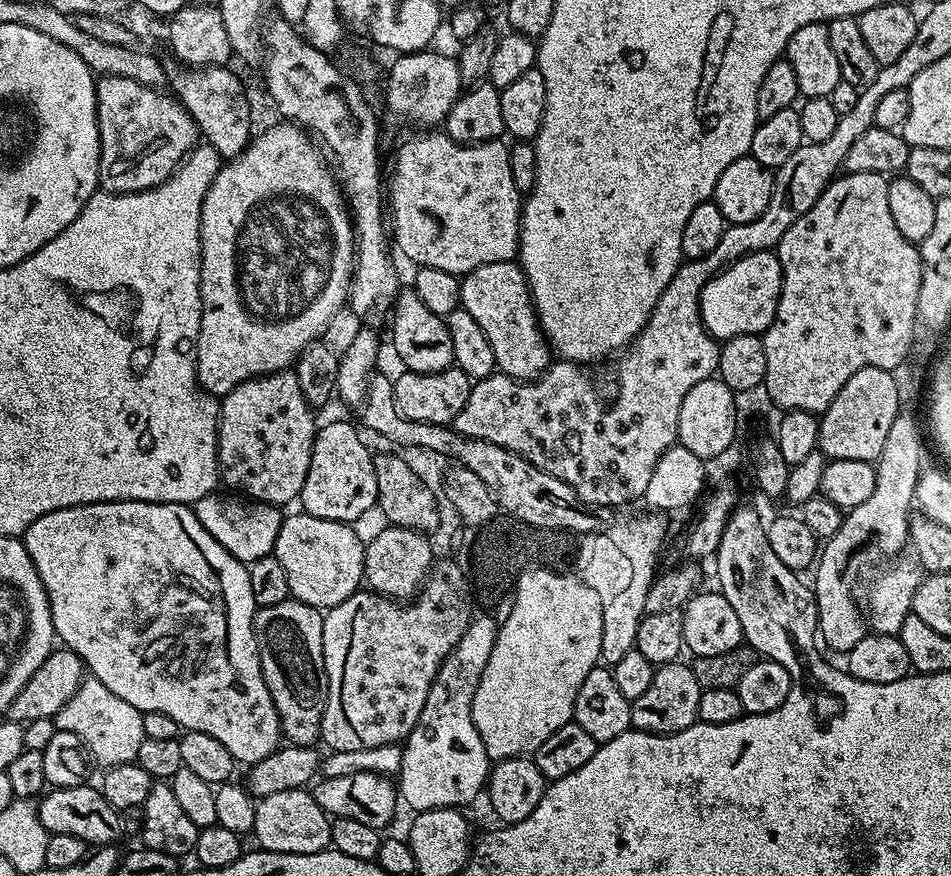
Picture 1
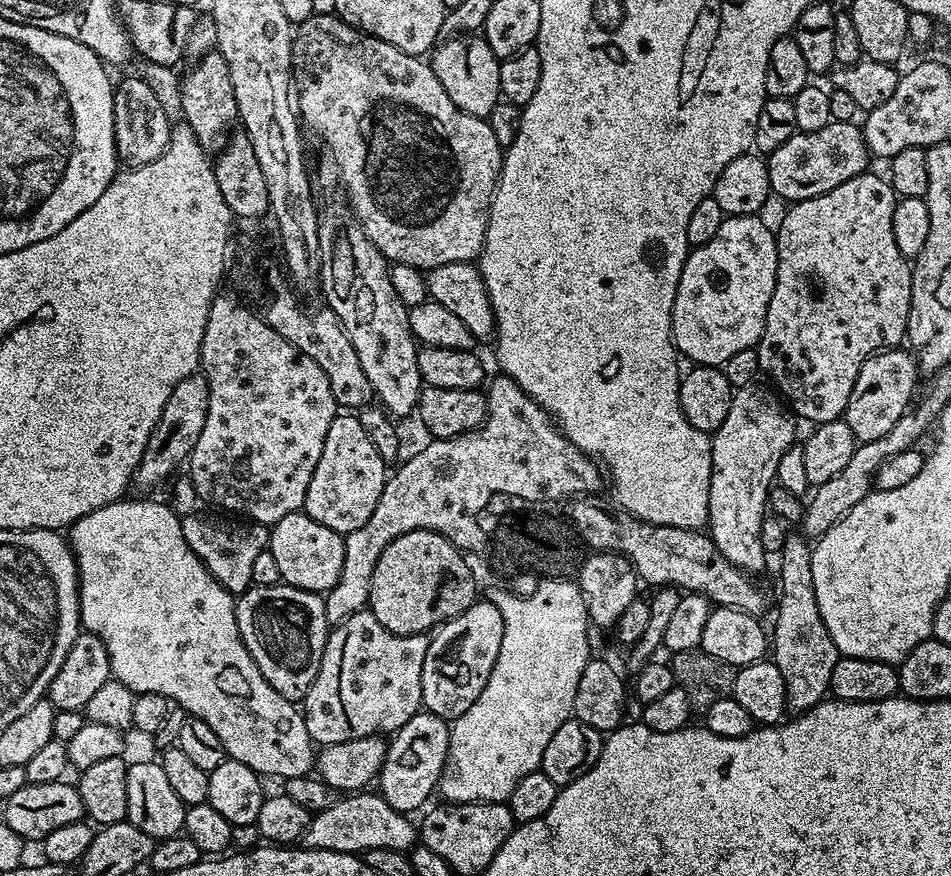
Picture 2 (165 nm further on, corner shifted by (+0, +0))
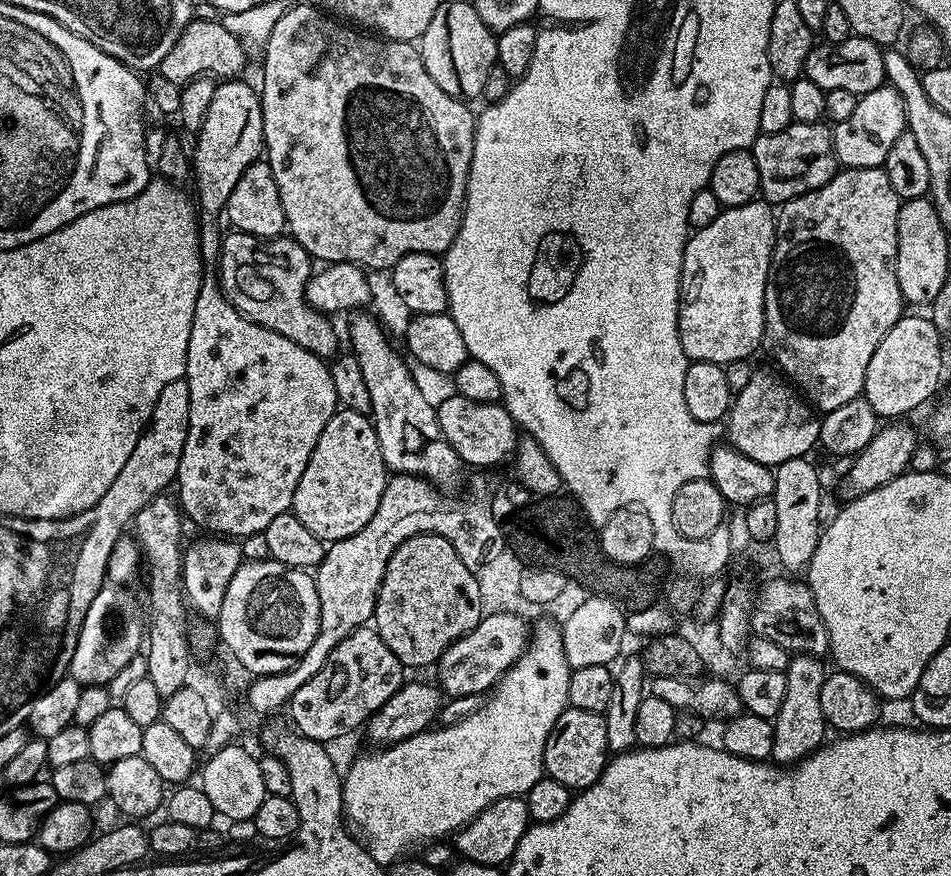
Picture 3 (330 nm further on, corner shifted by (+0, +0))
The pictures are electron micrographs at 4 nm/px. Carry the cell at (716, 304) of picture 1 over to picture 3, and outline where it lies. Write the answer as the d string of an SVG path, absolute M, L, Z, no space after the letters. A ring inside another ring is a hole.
M764 202L743 204L737 208L724 208L710 222L710 226L695 229L688 237L688 245L684 248L684 261L680 275L680 309L678 310L678 326L680 327L680 341L682 350L688 355L689 361L701 360L715 364L729 364L735 360L748 360L761 347L764 338L764 301L768 295L766 284L768 282L768 268L772 265L772 248L776 246L776 216L773 209Z

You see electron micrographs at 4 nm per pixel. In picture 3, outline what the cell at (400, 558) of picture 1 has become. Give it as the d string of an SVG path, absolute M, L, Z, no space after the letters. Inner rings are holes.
M415 536L390 554L390 562L386 562L386 574L382 578L382 586L378 590L378 598L374 606L372 620L376 633L390 646L394 658L404 664L405 669L428 668L439 665L442 654L458 638L470 634L474 626L485 615L482 597L479 593L477 573L468 569L466 562L458 558L454 546L441 536Z

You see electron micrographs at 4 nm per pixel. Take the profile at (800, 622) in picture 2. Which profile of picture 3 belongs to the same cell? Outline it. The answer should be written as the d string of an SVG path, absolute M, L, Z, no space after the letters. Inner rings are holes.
M793 655L786 674L786 698L774 721L774 750L771 759L780 766L791 766L805 760L825 743L826 725L822 714L822 682L826 675L821 661L815 656Z

